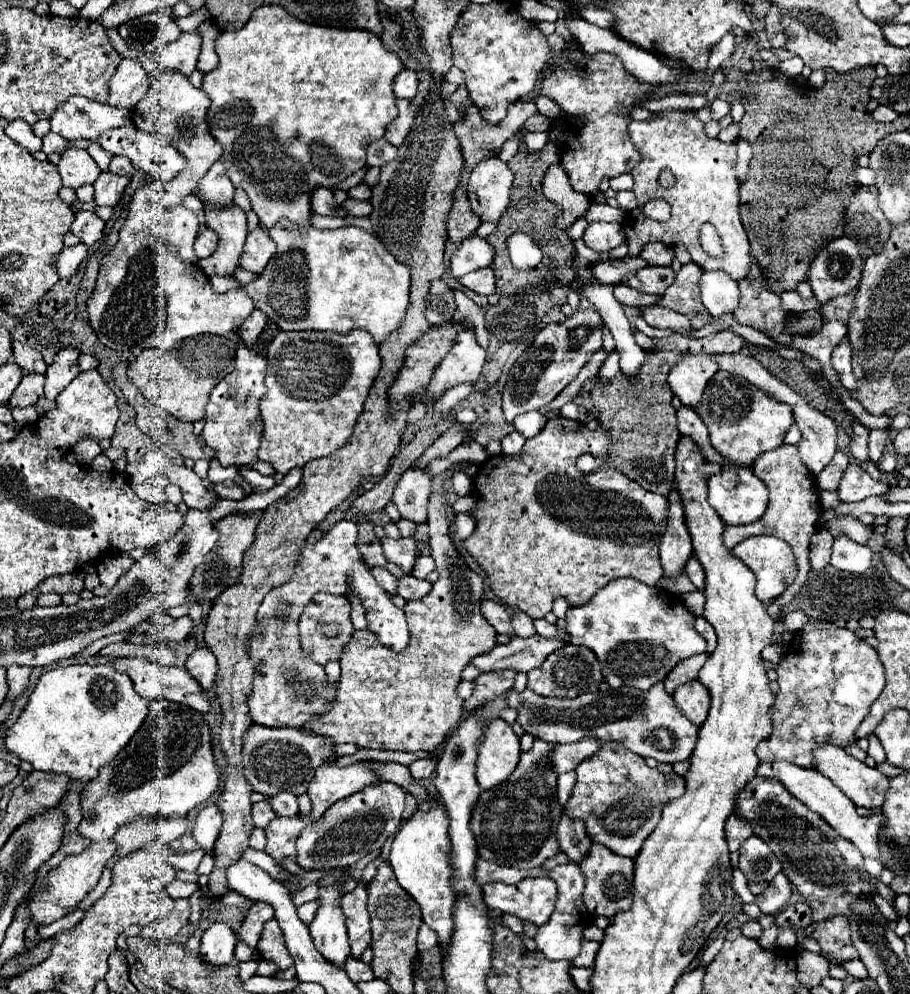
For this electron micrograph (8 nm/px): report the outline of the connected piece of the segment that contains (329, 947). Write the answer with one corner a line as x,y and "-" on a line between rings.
342,868
342,870
330,870
328,874
324,874
316,882
318,892
320,892
320,896
318,896
320,908
316,912
316,918
308,926
318,952
324,958
328,958
328,960
332,960
334,964
340,964
340,966
344,966
344,960
350,956
350,944
348,944
348,934
346,934
346,916
342,914
342,906
340,906
340,900
344,896
344,886
346,886
348,878
350,878
350,872
346,868

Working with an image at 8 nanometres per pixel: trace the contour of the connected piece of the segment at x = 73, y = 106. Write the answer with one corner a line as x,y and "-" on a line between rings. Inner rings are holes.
72,96
64,102
50,118
52,132
64,136
66,140
90,140
96,142
102,132
110,128
130,126
132,116
126,108
114,108
108,104
98,104
84,96

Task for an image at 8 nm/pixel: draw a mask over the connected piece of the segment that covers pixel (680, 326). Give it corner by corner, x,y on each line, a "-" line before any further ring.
658,304
644,308
642,318
654,328
672,328
672,330
676,330
680,334
686,334
686,332
692,330
692,326
690,326
690,322
688,322
688,318
684,314
662,308

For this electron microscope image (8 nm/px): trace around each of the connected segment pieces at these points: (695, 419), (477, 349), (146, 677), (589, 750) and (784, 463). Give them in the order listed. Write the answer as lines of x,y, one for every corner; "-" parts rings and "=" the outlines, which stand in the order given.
686,406
678,408
678,430
680,430
680,434
686,434
686,436
694,438
694,442
702,446
702,452
708,460
716,460
716,462
726,464
726,460
720,458
718,452
710,446
708,430
706,430
704,422
700,420
700,416
692,408
686,408
=
462,318
460,322
462,330
456,334
446,358
436,366
432,380
426,388
428,402
440,398
446,390
462,382
476,382
480,378
486,352
476,340
474,324
468,318
=
112,658
110,662
118,672
126,672
132,682
134,682
134,690
146,698
146,700
158,700
158,698
166,698
166,700
172,700
172,702
180,702
180,704
188,704
190,708
196,708
198,712
210,712
212,706
210,702
206,700
206,690
202,690
196,680
190,680
188,672
182,670
182,668
166,668
162,664
156,664
156,662
148,662
148,660
142,660
142,658
=
582,738
572,744
558,744
556,756
552,756
552,764
556,764
558,774
574,770
582,760
594,756
602,746
604,746
604,742
600,742
596,738
=
784,444
772,452
766,452
766,456
762,456
760,460
756,460
756,466
752,466
754,474
768,486
770,492
770,502
768,508
764,512
762,518
758,518
756,522
750,522
746,526
726,526
724,530
724,544
728,546
728,550
732,550
736,544
740,544
742,540
746,540
748,536
756,536
756,534
770,534
776,538
786,540
796,556
796,564
798,564
798,576
792,588
788,588
788,592
784,592
784,596
778,596
770,608
768,614
772,618
776,618
780,614
780,606
790,602
796,592
802,588
808,570
810,570
810,562
808,562
808,552
810,552
810,538
814,532
818,532
820,528
820,514
822,514
822,506
820,500
816,496
816,480
814,476
808,472
808,468
804,466
798,446
796,444

